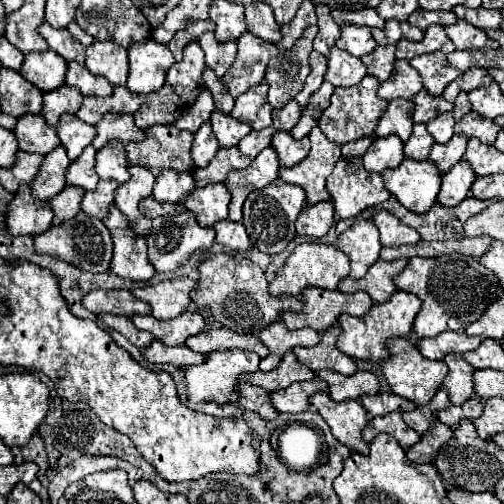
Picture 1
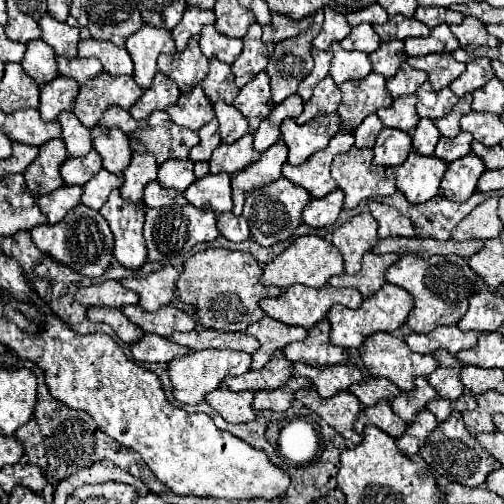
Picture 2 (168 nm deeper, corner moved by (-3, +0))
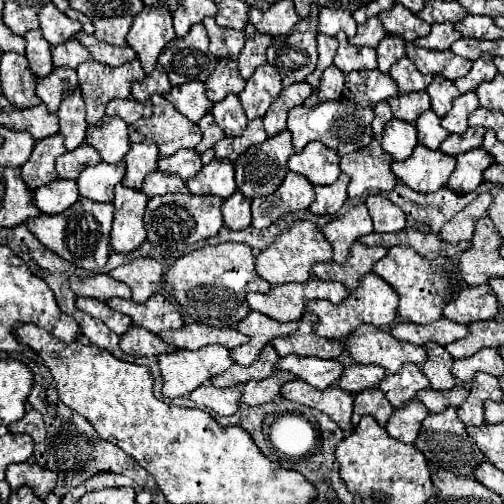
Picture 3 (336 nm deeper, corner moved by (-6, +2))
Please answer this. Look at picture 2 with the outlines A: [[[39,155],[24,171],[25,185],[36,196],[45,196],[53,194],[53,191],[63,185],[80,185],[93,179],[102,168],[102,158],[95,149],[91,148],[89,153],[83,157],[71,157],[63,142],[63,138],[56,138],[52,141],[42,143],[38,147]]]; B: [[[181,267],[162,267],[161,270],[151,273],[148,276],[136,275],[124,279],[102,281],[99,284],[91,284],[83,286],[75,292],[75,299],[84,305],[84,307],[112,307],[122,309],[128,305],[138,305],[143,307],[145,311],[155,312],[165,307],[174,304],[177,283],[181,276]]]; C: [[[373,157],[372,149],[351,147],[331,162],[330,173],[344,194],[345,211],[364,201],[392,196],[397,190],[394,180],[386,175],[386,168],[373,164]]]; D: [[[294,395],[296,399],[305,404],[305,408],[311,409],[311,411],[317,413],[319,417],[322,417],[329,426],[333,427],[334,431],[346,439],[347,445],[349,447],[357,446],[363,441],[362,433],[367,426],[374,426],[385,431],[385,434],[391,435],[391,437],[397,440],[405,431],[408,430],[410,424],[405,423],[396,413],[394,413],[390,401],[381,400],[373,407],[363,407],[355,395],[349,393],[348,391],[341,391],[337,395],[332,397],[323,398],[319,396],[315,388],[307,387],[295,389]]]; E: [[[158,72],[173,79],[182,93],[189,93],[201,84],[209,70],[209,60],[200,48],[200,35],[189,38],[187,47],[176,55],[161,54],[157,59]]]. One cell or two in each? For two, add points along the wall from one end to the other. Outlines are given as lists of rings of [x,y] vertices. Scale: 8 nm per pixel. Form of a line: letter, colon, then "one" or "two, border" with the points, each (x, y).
A: two, border (69, 155), (60, 165), (59, 169), (64, 184)
B: two, border (120, 281), (138, 296), (139, 303)
C: one
D: two, border (363, 407), (353, 423), (353, 429), (361, 435)
E: one

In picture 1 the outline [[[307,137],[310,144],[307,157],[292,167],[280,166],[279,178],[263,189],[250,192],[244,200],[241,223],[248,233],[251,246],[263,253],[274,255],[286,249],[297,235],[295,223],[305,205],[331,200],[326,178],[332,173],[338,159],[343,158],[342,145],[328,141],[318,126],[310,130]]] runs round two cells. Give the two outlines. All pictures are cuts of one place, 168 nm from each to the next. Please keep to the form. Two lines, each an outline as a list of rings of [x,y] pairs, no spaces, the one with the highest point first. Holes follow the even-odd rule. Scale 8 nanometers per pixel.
[[[318,126],[310,130],[307,137],[310,144],[307,157],[292,167],[280,166],[279,178],[302,187],[307,204],[315,205],[331,200],[326,188],[326,178],[332,173],[338,159],[343,158],[342,145],[328,141]]]
[[[277,178],[263,189],[250,192],[244,200],[241,223],[248,233],[251,246],[270,255],[282,253],[297,235],[295,223],[305,205],[307,200],[302,187],[282,178]]]

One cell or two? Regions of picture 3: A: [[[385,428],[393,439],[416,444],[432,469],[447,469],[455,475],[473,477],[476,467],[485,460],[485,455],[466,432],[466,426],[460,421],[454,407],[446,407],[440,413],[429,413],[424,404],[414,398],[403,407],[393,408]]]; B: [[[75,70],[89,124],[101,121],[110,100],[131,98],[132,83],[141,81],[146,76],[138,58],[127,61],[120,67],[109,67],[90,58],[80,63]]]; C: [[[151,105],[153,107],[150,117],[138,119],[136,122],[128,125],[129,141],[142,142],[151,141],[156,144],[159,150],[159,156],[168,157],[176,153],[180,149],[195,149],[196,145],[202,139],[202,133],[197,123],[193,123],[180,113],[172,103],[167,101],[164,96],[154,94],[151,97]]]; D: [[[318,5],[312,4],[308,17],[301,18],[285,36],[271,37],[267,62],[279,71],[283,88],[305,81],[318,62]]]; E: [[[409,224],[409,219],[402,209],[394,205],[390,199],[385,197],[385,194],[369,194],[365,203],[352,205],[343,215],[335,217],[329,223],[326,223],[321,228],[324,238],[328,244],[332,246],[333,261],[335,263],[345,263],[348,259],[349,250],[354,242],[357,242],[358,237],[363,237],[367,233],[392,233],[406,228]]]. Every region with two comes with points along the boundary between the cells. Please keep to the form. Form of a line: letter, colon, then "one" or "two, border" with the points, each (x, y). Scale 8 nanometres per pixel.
A: two, border (429, 413), (421, 421), (419, 431), (413, 442)
B: one
C: one
D: one
E: two, border (365, 203), (370, 217), (374, 231)

